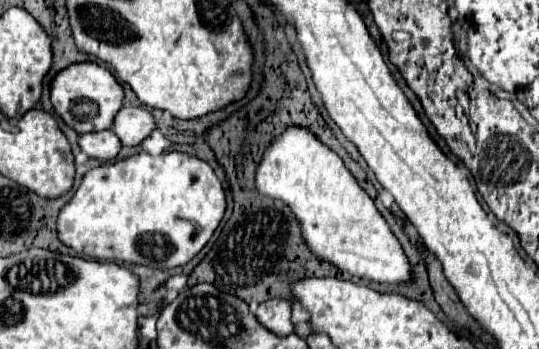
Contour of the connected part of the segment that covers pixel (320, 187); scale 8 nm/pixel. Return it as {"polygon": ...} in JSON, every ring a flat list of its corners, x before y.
{"polygon":[[291,125,279,139,273,141,257,167,257,191,289,203,301,223,301,231,309,249,313,249,317,257,333,263,343,273,351,273,361,279,379,283,405,283,407,277,411,277,409,261,397,237,391,233,385,219,377,213,373,199,357,185,355,177,345,169,339,155,325,147,321,141,317,141,317,137,307,129]]}

